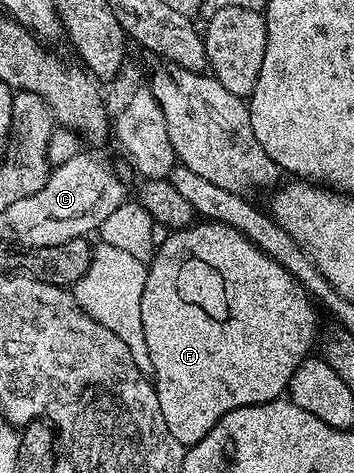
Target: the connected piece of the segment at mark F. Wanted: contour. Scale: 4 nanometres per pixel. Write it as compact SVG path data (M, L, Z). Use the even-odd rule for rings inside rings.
M201 222L189 228L172 231L164 240L162 237L154 256L147 264L145 294L141 294L141 330L145 330L145 346L149 346L149 362L153 362L157 402L161 402L161 415L165 417L165 426L169 426L169 434L173 434L177 442L190 446L205 438L205 434L209 434L209 430L213 430L213 426L218 420L225 418L229 410L280 399L290 389L297 366L308 359L310 352L307 351L315 344L315 334L319 330L318 311L320 309L313 303L313 297L272 256L263 253L245 234L233 230L233 226Z

